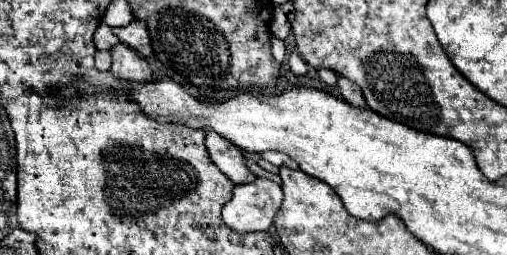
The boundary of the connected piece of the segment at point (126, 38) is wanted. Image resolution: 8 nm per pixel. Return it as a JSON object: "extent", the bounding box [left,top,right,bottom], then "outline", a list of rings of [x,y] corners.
{"extent":[112,20,152,56],"outline":[[[132,20],[128,26],[122,28],[112,28],[112,32],[118,36],[118,40],[122,44],[126,44],[128,48],[136,50],[142,56],[152,56],[152,46],[150,46],[150,38],[148,38],[148,30],[146,24],[142,20]]]}

